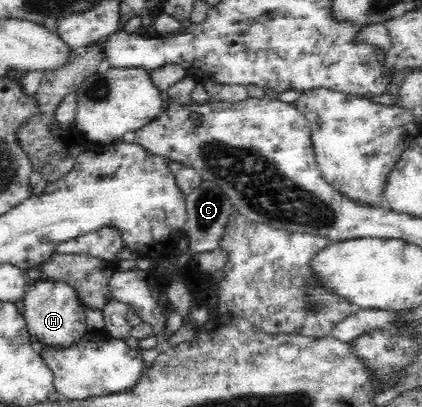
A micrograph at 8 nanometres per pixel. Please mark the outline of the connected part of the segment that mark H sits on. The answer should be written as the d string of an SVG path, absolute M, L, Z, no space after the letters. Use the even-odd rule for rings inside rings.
M39 279L24 291L20 301L24 318L26 318L29 333L38 346L49 349L70 348L83 340L88 332L84 304L77 295L75 288L64 281Z

